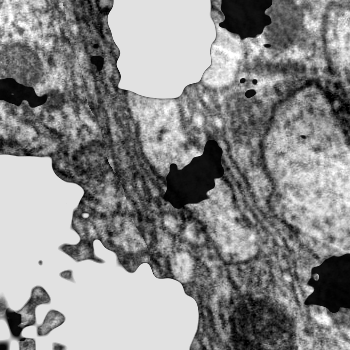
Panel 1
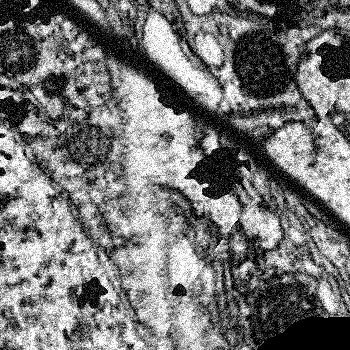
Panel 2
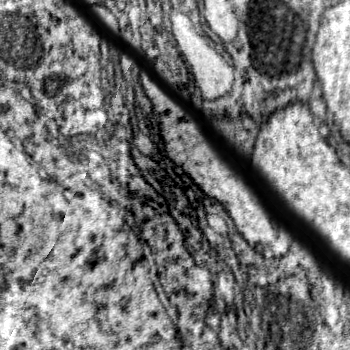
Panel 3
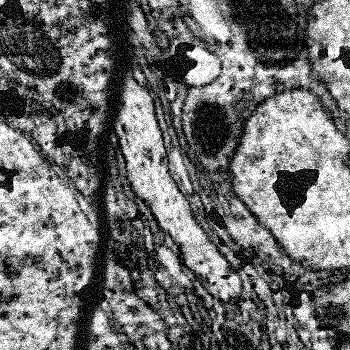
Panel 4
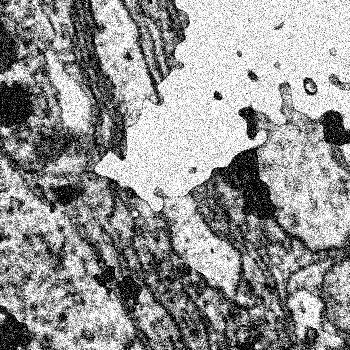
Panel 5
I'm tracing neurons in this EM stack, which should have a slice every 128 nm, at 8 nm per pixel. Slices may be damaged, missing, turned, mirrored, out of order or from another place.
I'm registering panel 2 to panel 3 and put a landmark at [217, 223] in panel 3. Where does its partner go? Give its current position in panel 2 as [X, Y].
[193, 242]

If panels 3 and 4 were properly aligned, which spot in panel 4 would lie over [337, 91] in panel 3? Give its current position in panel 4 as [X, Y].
[339, 84]

